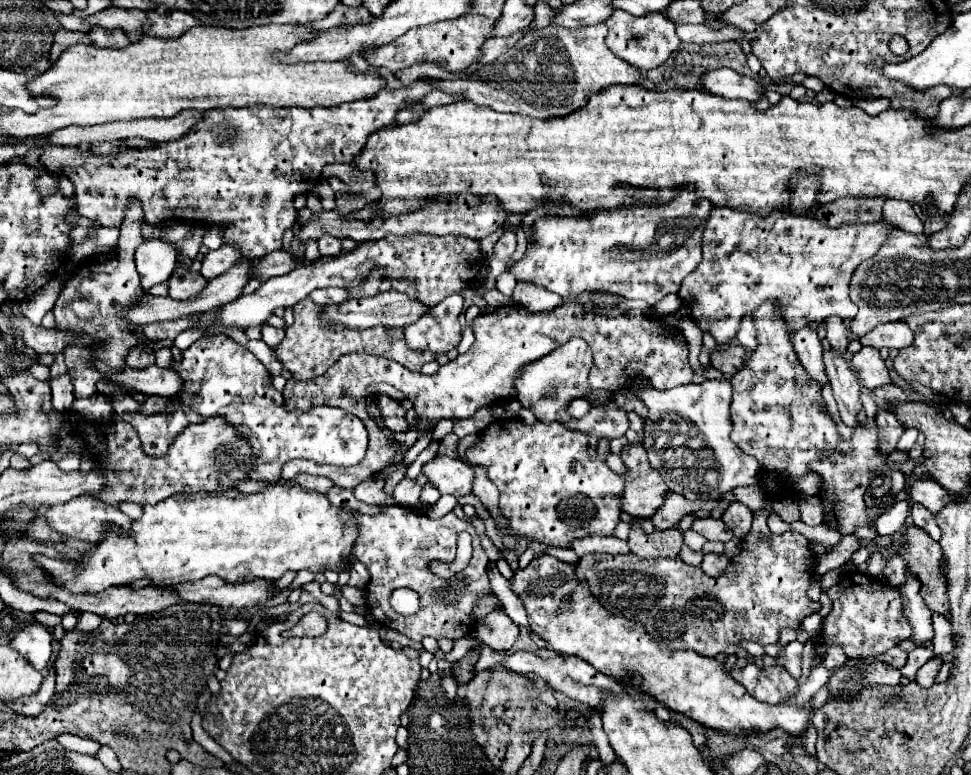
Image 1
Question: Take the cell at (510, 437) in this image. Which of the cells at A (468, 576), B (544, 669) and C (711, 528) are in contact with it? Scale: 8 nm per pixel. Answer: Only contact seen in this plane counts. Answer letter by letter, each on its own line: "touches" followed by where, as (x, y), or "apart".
A: apart
B: apart
C: apart

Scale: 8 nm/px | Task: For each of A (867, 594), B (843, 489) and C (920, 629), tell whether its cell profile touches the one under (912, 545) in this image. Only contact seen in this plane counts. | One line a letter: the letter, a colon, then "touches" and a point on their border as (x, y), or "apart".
A: apart
B: apart
C: touches (920, 589)

